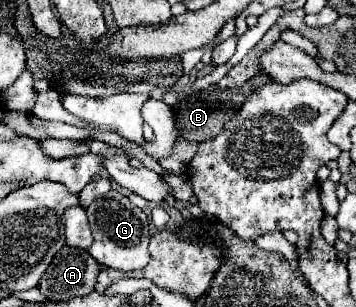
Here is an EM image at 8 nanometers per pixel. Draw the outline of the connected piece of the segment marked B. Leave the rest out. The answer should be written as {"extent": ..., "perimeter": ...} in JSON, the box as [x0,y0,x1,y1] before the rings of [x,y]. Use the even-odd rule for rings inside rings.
{"extent":[173,76,267,142],"perimeter":[[[255,76],[251,80],[247,80],[241,88],[219,88],[219,86],[209,86],[205,90],[199,90],[199,92],[191,92],[189,96],[185,96],[183,100],[177,102],[177,108],[173,108],[175,112],[175,122],[177,122],[177,128],[179,128],[179,136],[185,138],[185,140],[191,140],[191,142],[205,142],[205,140],[211,140],[215,138],[221,130],[223,130],[223,124],[235,116],[235,112],[239,110],[239,106],[245,102],[245,98],[255,90],[259,88],[263,82],[267,82],[267,76]]]}

